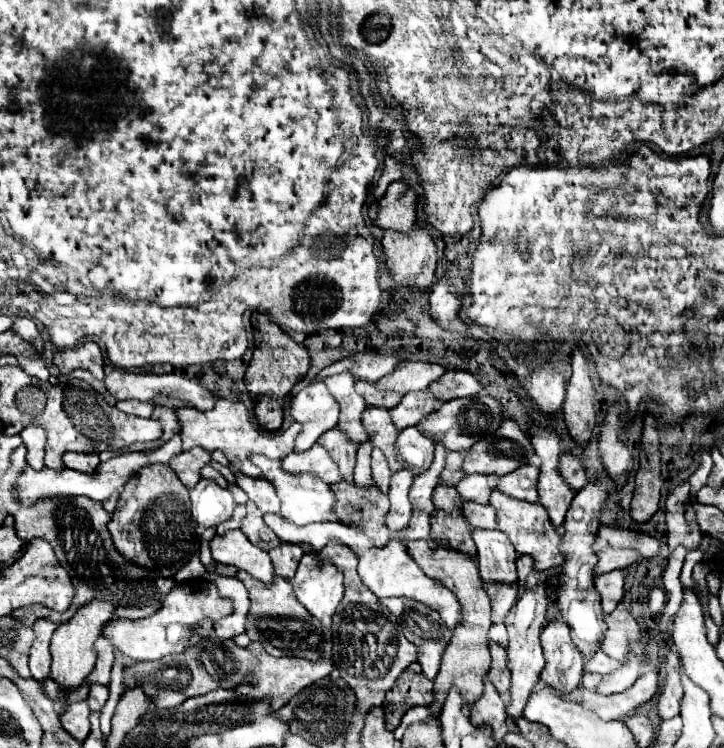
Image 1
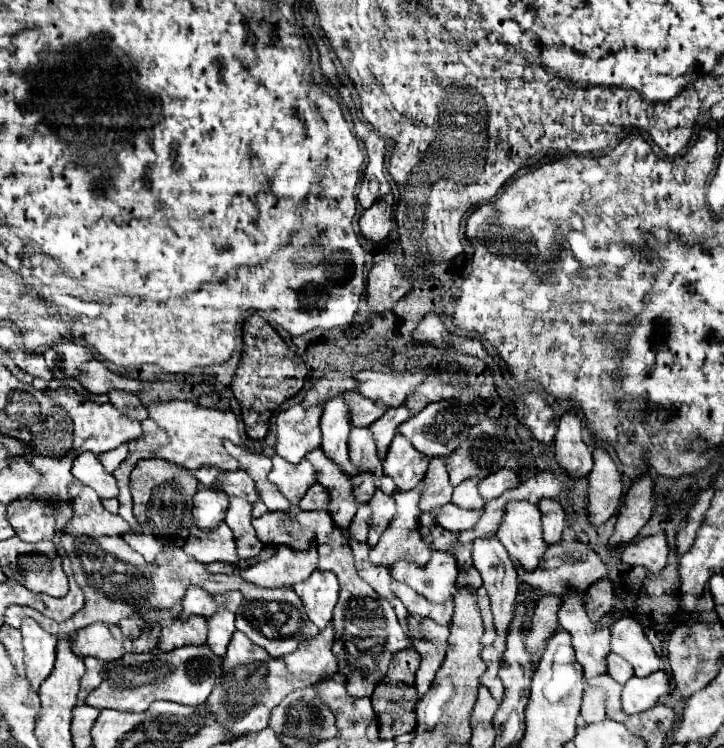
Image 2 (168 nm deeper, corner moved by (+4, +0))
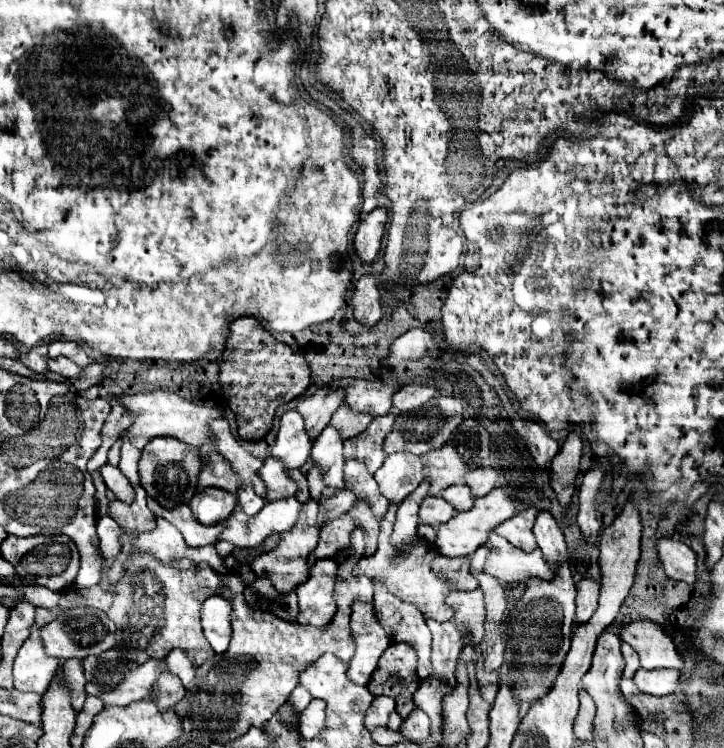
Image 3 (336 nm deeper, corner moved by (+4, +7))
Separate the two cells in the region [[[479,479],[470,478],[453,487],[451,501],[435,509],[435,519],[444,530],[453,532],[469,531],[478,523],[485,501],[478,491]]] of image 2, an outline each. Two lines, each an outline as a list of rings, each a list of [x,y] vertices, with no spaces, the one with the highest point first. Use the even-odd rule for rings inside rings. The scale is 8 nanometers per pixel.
[[[470,478],[453,487],[451,502],[460,508],[483,511],[485,501],[478,491],[479,479]]]
[[[450,501],[449,504],[435,509],[435,519],[436,523],[444,530],[458,535],[458,532],[474,528],[481,513],[478,510],[460,508]]]

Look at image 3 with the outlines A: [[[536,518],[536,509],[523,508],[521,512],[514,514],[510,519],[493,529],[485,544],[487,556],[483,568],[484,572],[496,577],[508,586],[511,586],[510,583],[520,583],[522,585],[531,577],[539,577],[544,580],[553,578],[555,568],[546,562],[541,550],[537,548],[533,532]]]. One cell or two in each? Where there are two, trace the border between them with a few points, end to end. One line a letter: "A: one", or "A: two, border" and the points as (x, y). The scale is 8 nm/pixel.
A: two, border (492, 532), (503, 536), (510, 543), (524, 551), (536, 549)

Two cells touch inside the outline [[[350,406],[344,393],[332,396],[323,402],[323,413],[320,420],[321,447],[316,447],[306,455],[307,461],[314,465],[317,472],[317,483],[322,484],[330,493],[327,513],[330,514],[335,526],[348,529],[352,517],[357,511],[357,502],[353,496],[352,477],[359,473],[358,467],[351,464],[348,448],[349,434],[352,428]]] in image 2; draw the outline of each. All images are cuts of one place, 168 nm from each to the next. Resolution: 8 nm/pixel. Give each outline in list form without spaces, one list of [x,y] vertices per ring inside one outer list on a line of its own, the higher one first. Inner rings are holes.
[[[339,393],[323,402],[320,420],[322,451],[353,477],[358,475],[359,469],[355,464],[351,464],[349,456],[348,439],[352,427],[350,406],[346,402],[344,393]]]
[[[321,447],[312,449],[305,458],[314,465],[317,483],[325,486],[330,493],[327,513],[335,526],[348,529],[358,505],[353,496],[352,475],[328,458]]]

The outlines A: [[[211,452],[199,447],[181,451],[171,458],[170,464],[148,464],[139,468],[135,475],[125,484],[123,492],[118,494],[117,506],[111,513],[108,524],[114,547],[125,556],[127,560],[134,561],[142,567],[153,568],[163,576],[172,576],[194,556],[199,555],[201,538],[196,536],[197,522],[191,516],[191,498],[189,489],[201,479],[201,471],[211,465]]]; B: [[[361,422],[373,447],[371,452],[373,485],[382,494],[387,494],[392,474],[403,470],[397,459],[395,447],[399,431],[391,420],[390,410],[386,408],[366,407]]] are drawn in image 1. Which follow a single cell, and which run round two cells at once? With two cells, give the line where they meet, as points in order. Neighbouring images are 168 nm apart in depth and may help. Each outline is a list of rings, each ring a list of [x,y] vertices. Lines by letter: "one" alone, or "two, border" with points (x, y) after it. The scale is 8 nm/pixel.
A: two, border (170, 464), (177, 477), (189, 488)
B: two, border (373, 448), (377, 448), (382, 453), (392, 473)

